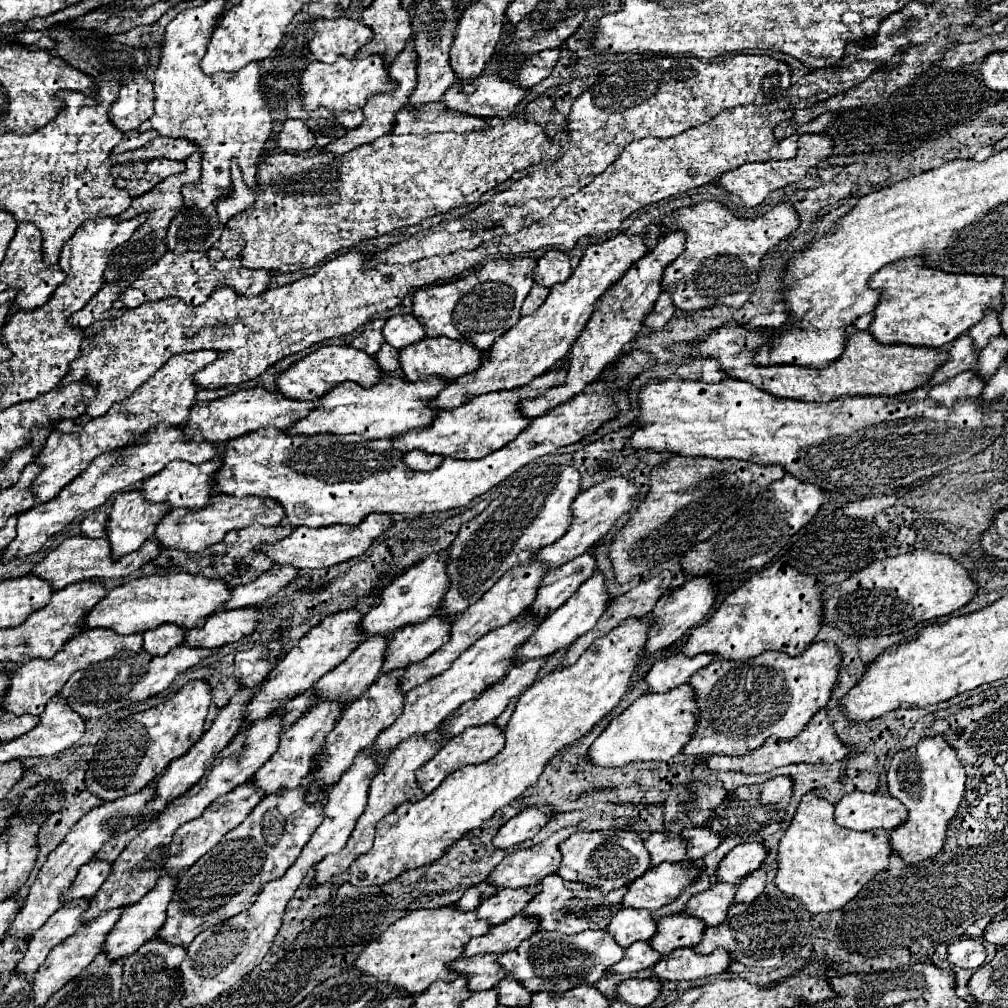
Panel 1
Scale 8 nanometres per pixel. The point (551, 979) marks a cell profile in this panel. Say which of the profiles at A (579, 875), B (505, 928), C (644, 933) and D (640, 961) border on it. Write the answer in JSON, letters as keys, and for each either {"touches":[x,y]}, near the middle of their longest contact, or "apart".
{"A":"apart","B":{"touches":[518,945]},"C":{"touches":[612,939]},"D":{"touches":[614,963]}}

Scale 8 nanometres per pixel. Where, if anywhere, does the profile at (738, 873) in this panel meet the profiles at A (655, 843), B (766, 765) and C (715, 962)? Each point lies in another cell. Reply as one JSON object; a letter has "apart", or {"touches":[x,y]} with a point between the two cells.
{"A":"apart","B":"apart","C":"apart"}

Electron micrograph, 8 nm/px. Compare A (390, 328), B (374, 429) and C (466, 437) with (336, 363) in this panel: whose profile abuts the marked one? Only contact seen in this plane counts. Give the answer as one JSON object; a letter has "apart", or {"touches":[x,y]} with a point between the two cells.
{"A":"apart","B":{"touches":[351,381]},"C":"apart"}

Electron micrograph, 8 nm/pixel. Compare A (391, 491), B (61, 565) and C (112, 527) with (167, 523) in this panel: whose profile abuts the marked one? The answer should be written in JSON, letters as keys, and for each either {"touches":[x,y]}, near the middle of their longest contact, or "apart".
{"A":{"touches":[258,496]},"B":{"touches":[158,542]},"C":{"touches":[159,522]}}

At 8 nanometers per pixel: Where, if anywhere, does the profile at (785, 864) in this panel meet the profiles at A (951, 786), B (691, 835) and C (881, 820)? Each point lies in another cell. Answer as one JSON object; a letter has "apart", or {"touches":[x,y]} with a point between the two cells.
{"A":{"touches":[888,840]},"B":"apart","C":{"touches":[854,829]}}

